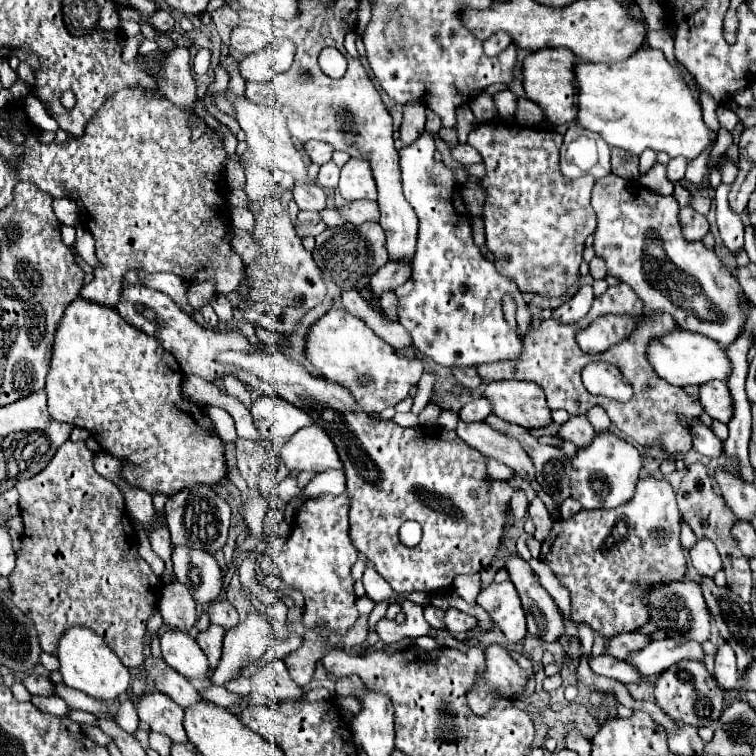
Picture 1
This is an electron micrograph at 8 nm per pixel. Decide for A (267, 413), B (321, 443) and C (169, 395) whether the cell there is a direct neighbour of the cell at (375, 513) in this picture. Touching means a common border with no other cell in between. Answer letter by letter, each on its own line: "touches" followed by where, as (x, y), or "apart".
A: touches (289, 402)
B: touches (332, 441)
C: touches (153, 336)

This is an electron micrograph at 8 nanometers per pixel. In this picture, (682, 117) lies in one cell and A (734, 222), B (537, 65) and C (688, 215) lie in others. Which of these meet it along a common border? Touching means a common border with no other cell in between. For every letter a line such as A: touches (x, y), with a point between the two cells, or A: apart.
A: apart
B: touches (577, 90)
C: apart

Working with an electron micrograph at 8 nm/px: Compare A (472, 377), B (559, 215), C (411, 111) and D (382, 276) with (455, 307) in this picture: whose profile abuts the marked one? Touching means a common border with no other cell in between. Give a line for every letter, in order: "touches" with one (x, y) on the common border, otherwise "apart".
A: touches (462, 366)
B: touches (508, 277)
C: touches (415, 139)
D: touches (411, 268)

